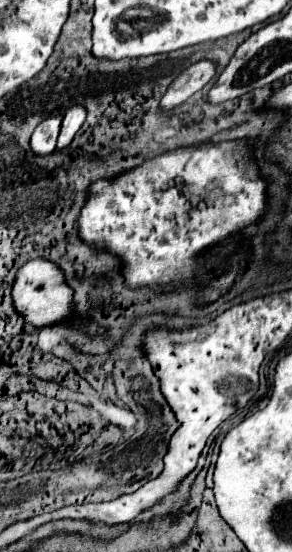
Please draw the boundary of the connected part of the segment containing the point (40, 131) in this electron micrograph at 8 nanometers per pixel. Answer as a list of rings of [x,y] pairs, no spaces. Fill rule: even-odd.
[[[54,115],[54,117],[44,119],[34,129],[32,139],[30,139],[30,149],[32,149],[34,155],[44,157],[44,155],[50,155],[56,149],[56,137],[58,137],[60,121],[62,121],[62,115]]]

